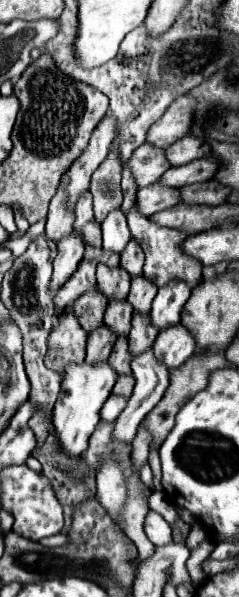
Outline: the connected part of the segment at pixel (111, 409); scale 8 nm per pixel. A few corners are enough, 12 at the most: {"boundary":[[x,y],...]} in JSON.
{"boundary":[[110,394],[102,408],[102,418],[116,420],[128,398]]}

